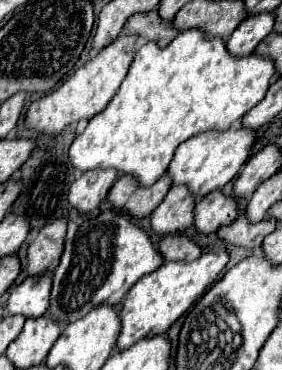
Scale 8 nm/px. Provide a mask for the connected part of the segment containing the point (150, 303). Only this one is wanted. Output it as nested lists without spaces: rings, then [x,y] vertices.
[[[204,252],[200,258],[192,262],[166,262],[158,270],[140,278],[130,292],[126,294],[120,310],[122,330],[118,336],[116,350],[128,348],[136,344],[136,340],[150,338],[156,334],[166,334],[168,328],[190,308],[198,302],[198,298],[216,282],[218,274],[228,264],[228,254],[220,252]]]

